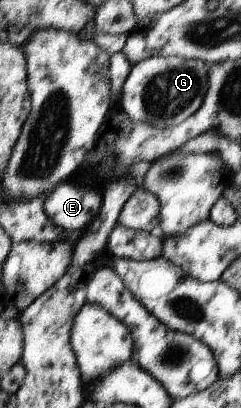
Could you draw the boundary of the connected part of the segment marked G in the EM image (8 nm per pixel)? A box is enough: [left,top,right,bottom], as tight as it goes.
[120,56,208,128]

